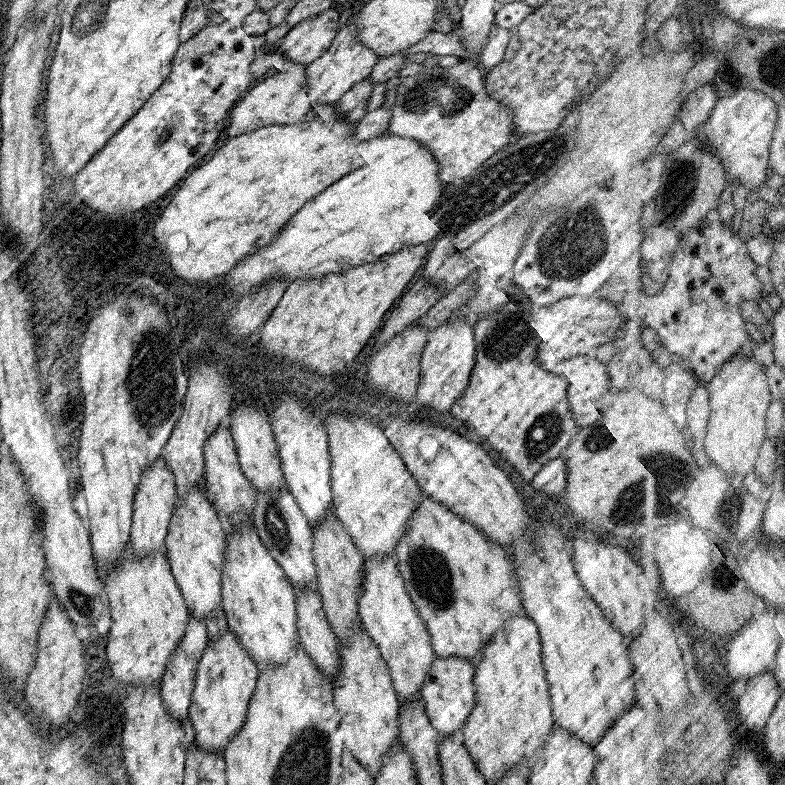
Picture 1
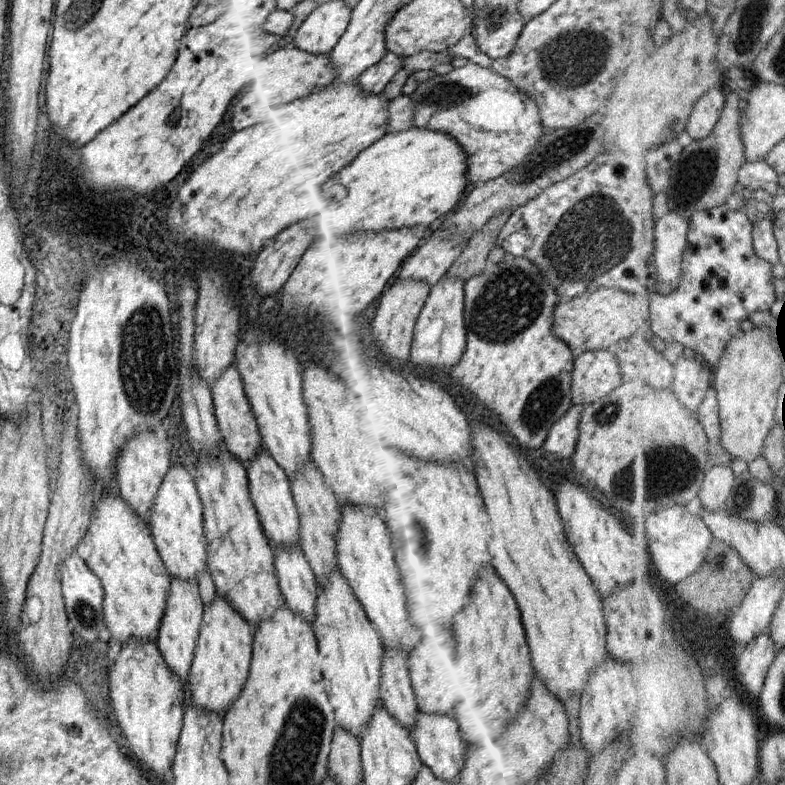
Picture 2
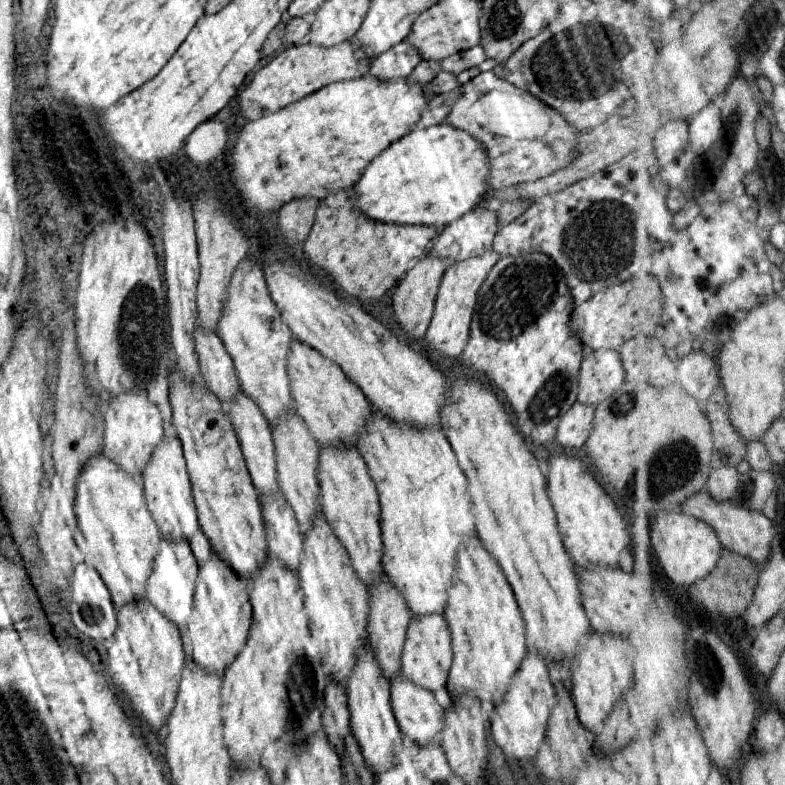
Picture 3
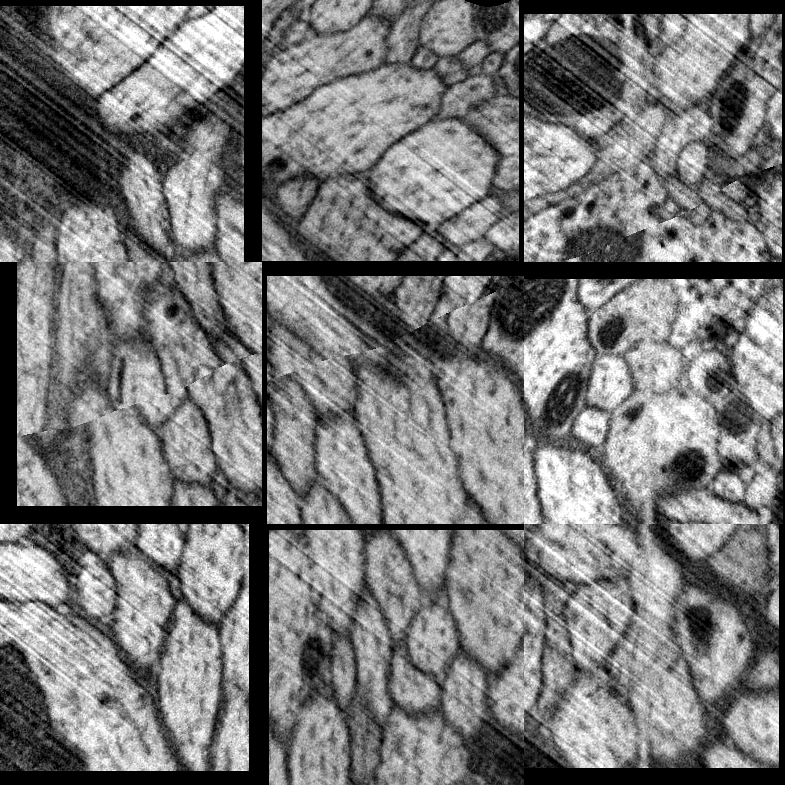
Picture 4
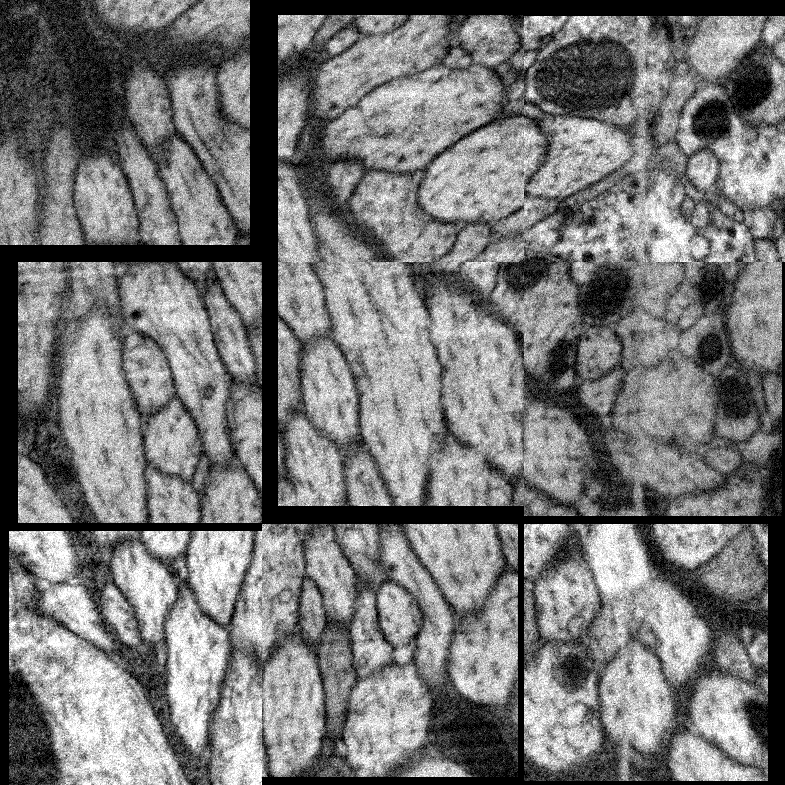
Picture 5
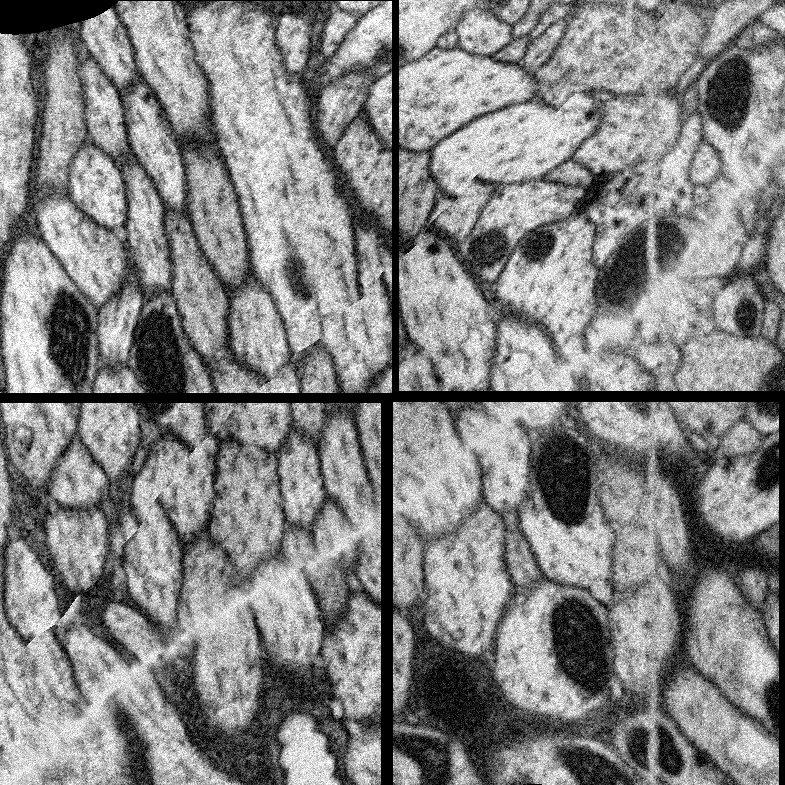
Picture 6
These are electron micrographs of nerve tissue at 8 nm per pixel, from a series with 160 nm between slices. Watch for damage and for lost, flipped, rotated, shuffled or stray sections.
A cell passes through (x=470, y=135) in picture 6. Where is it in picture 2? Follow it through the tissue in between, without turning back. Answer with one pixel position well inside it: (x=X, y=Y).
(x=415, y=177)

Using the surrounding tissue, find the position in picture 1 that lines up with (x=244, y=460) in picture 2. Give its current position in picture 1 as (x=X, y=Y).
(x=250, y=462)

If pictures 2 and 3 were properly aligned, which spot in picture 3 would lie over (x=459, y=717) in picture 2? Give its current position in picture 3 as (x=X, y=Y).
(x=454, y=712)

